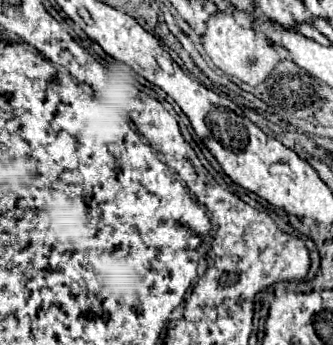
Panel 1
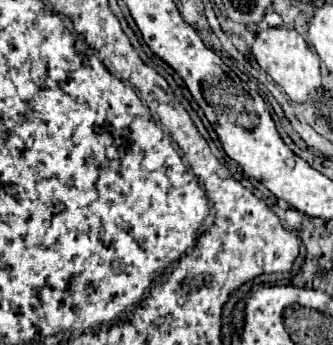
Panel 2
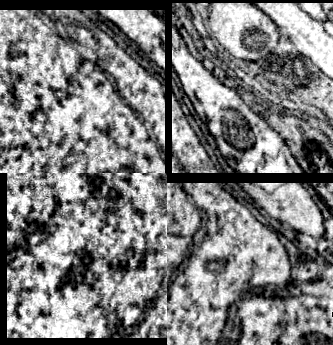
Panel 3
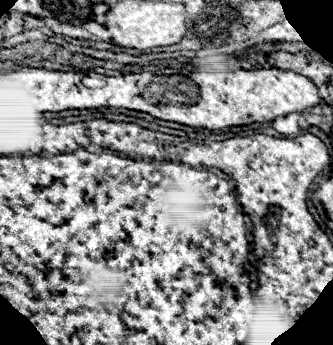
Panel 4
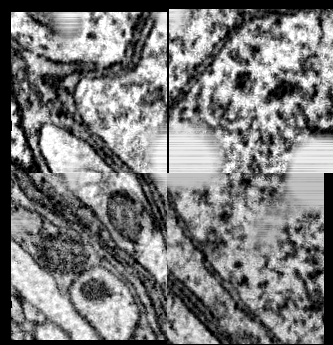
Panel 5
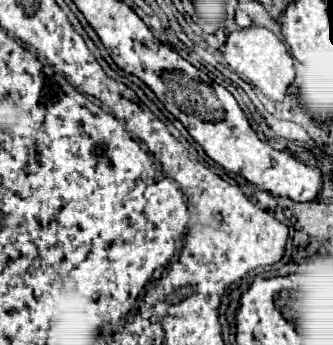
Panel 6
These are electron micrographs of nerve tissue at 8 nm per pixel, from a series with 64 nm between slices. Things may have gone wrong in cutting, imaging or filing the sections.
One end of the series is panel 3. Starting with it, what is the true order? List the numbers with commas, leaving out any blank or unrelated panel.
3, 5, 1, 4, 2, 6

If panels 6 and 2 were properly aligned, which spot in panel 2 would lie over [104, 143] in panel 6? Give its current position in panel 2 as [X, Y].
[124, 128]

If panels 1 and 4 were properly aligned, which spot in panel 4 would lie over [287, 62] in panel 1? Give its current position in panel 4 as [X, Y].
[188, 3]

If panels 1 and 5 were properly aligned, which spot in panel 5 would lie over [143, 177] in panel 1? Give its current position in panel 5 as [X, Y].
[203, 199]

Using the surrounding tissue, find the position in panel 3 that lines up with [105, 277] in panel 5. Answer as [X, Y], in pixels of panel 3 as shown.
[245, 57]

